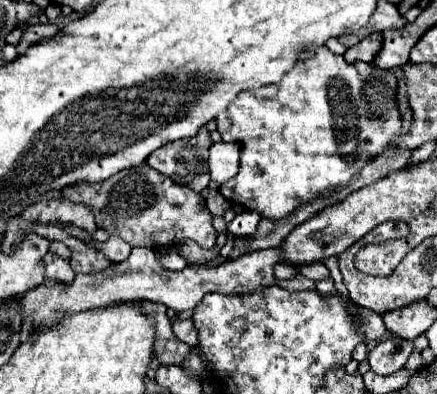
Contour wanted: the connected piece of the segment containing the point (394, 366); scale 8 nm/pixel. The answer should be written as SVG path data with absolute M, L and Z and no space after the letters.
M389 338L375 344L375 348L369 352L367 362L371 366L371 372L389 376L391 372L397 372L405 366L411 352L413 352L413 342L401 338Z

